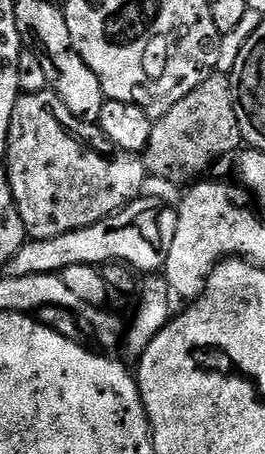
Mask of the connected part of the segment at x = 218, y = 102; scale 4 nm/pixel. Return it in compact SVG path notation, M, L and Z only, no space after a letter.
M211 73L195 90L188 92L184 100L172 104L172 108L168 108L168 112L154 122L152 136L148 136L148 144L140 155L151 179L193 183L199 176L205 175L202 173L217 158L243 145L229 77L218 73Z

